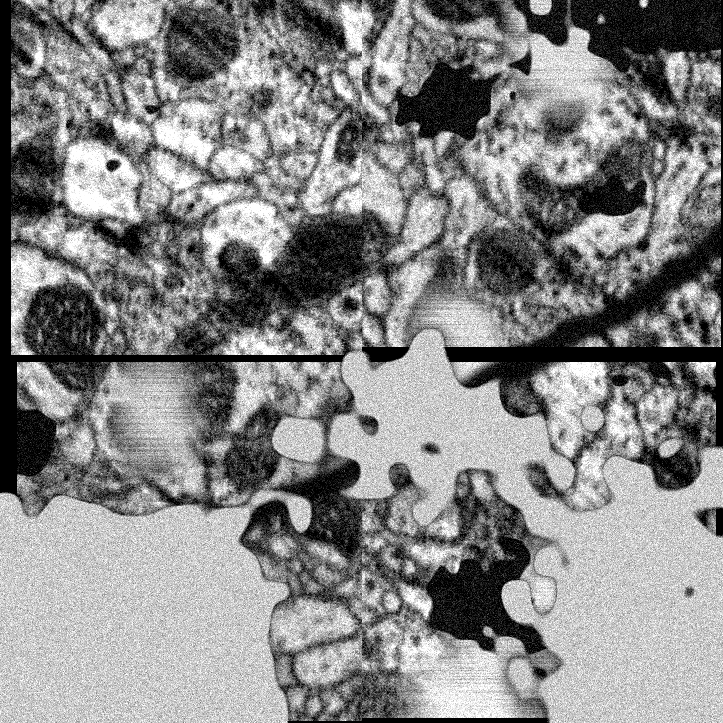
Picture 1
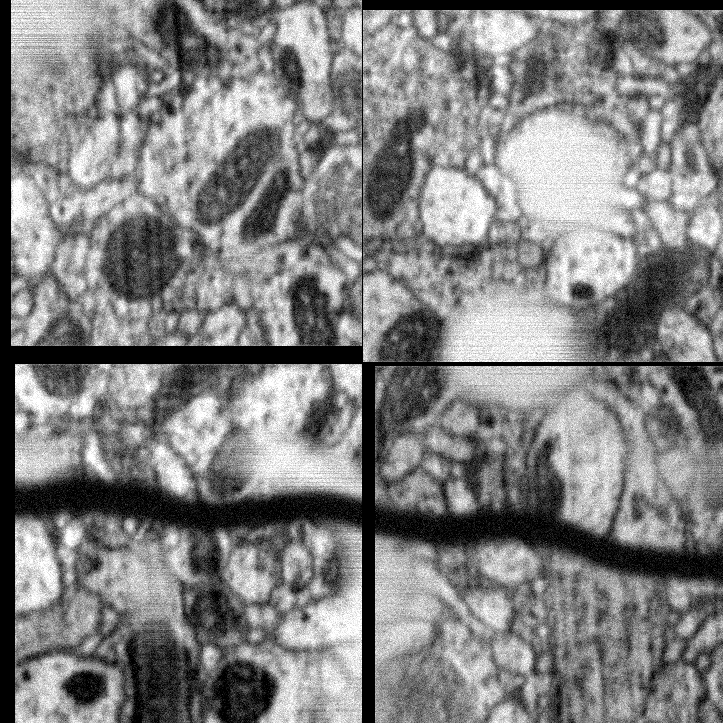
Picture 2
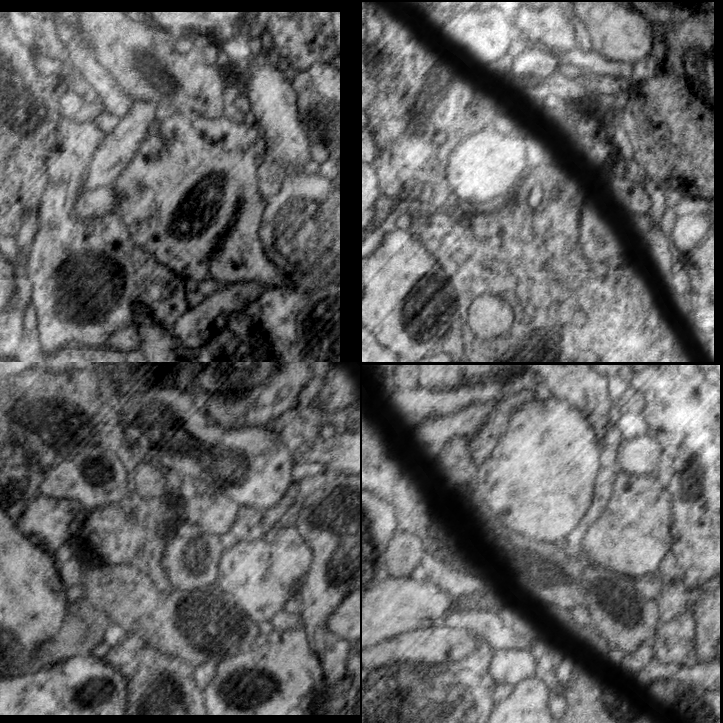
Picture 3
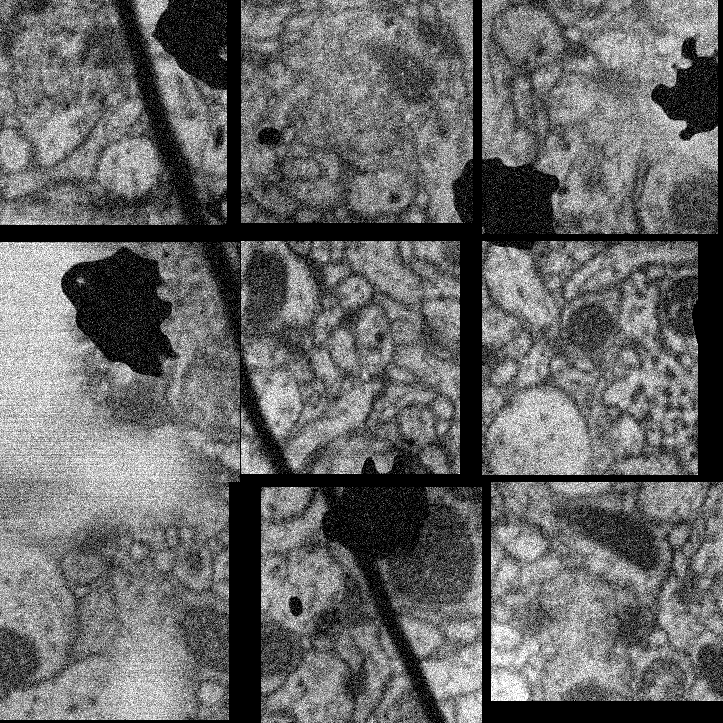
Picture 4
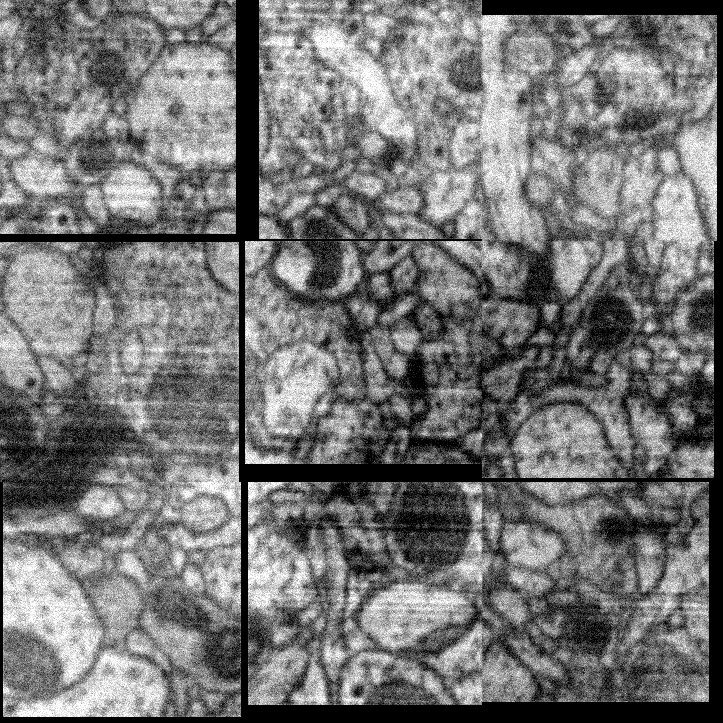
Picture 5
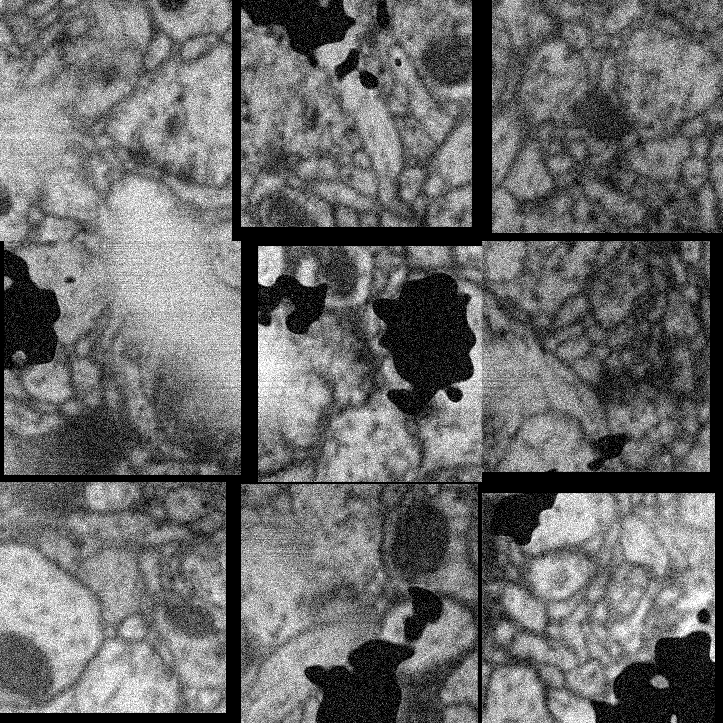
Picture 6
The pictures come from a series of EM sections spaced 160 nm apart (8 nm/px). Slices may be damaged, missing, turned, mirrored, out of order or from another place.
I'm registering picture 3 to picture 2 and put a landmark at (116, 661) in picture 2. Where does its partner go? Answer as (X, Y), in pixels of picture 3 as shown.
(105, 675)

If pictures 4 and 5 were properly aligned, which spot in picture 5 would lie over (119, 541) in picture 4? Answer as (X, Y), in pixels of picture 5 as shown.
(116, 546)

